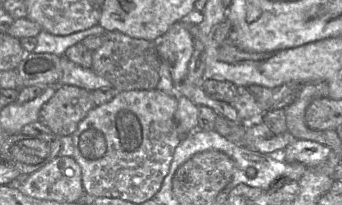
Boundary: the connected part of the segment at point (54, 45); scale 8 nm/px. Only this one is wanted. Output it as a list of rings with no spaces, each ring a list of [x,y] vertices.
[[[98,24],[89,29],[67,36],[53,35],[47,31],[42,30],[35,37],[36,46],[32,53],[51,53],[62,57],[65,51],[74,44],[89,36],[102,35],[105,32],[106,31]]]

